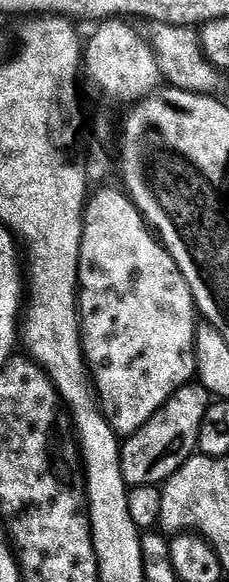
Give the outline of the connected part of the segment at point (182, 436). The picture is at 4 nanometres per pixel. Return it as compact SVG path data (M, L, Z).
M190 383L175 391L165 406L138 433L124 438L121 447L121 466L125 484L160 486L168 481L183 463L198 452L201 428L209 415L211 395L200 383Z

